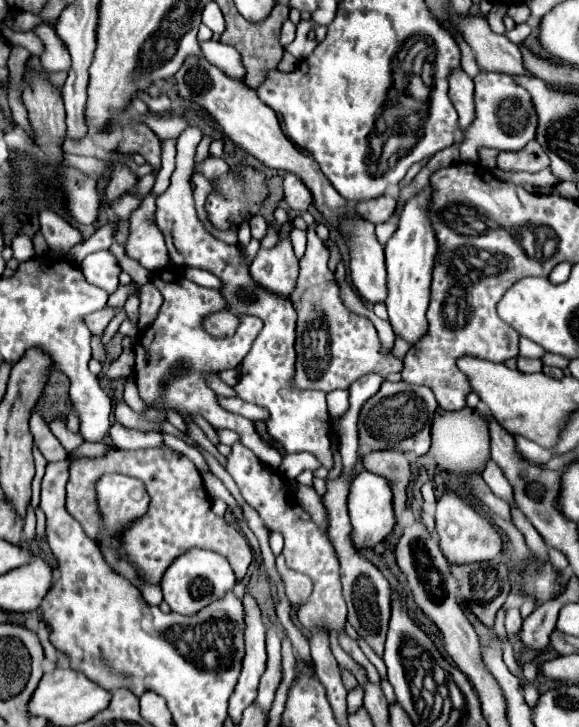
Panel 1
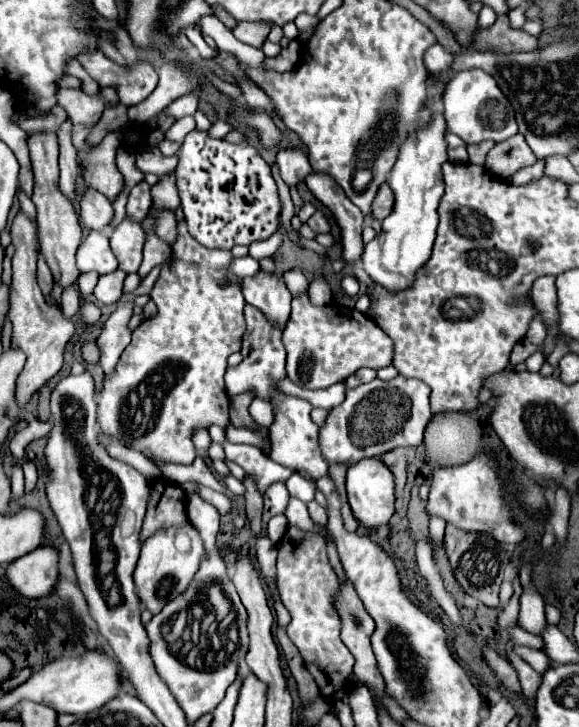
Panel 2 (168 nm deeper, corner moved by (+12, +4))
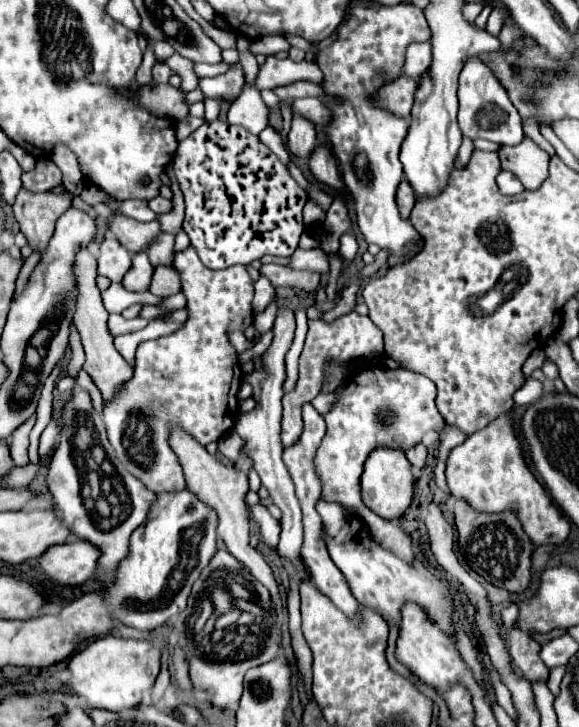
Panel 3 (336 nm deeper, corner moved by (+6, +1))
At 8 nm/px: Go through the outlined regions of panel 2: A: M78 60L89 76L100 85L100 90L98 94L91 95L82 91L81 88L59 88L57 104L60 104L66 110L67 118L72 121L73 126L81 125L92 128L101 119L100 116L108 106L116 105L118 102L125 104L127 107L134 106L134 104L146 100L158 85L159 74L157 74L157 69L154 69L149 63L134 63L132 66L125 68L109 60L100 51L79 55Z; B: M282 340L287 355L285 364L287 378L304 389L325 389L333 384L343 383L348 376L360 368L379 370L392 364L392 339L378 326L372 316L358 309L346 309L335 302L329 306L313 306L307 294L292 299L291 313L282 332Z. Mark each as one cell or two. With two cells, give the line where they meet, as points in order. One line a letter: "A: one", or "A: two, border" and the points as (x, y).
A: two, border (100, 87), (113, 86), (119, 101)
B: one

